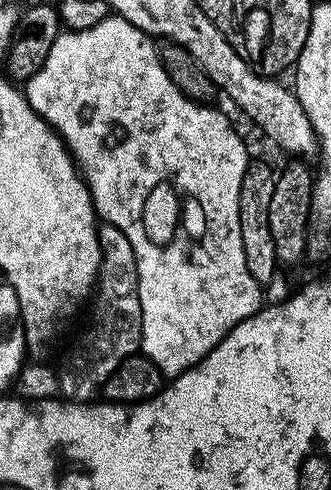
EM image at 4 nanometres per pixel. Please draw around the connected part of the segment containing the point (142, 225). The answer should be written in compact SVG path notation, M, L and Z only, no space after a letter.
M118 17L103 19L101 25L93 25L93 29L64 30L60 33L57 41L53 41L53 49L49 49L49 57L45 57L45 65L41 65L41 69L37 69L35 76L27 80L25 94L32 109L66 143L83 178L87 180L87 187L91 190L91 200L95 202L96 216L104 224L121 229L129 245L133 245L133 253L137 257L139 300L143 322L142 354L152 359L159 372L165 377L174 377L195 367L238 323L258 313L265 303L264 288L253 277L253 273L249 273L249 265L245 265L245 249L241 241L239 194L241 177L245 177L245 169L249 162L242 139L215 105L193 103L185 98L177 89L177 85L169 81L159 60L159 53L152 36L146 35L129 21Z

